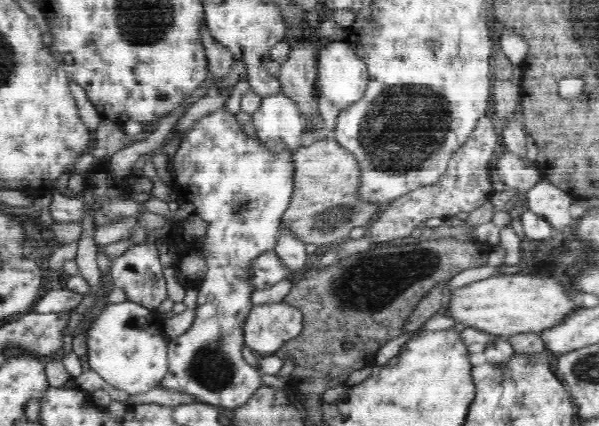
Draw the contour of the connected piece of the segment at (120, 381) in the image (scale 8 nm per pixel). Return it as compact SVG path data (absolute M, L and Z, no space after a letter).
M131 300L108 304L87 330L86 355L91 369L130 396L157 388L168 373L168 344L163 322L155 309L147 309Z

